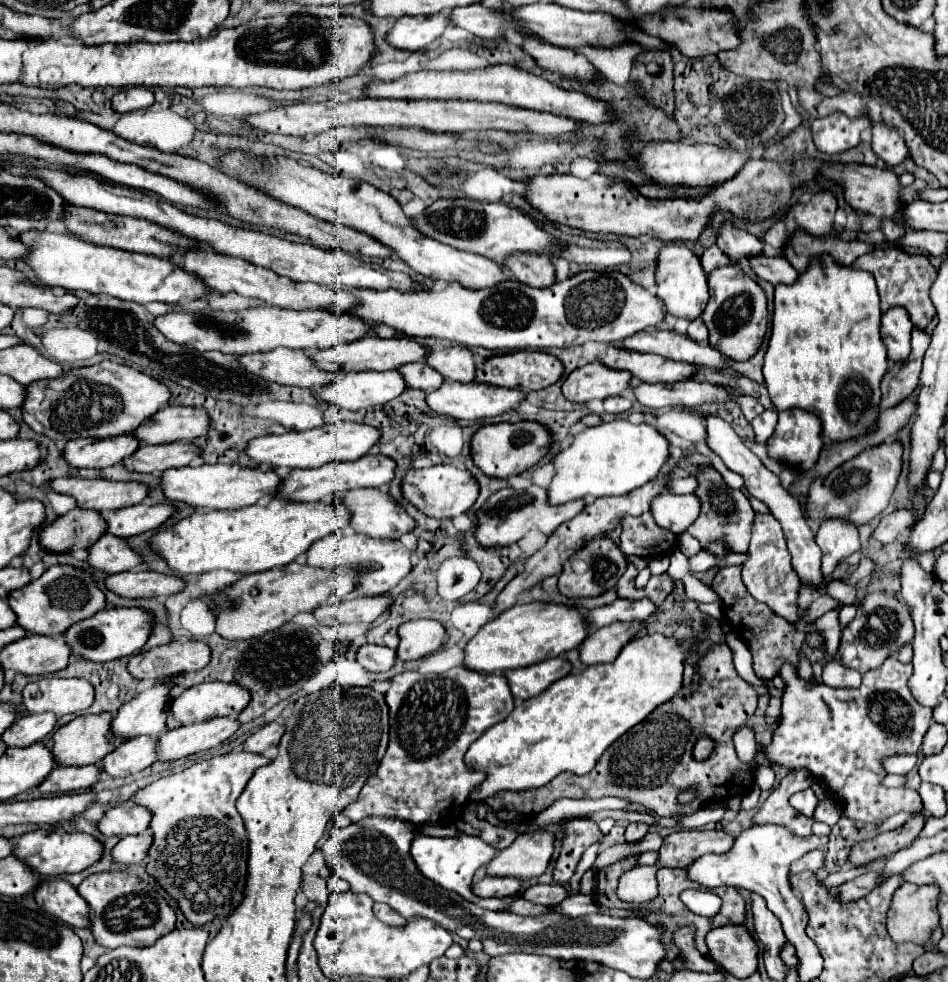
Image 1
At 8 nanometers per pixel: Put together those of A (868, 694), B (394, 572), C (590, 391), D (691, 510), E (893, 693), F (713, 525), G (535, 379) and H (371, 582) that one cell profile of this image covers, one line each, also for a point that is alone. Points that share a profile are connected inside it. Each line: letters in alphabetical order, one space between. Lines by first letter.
A E
B H
C
D
F
G

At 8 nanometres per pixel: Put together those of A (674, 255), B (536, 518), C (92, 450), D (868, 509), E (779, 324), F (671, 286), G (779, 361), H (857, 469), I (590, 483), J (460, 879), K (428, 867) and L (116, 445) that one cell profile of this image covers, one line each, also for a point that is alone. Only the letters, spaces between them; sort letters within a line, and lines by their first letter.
A F
B
C L
D H
E G
I
J K

